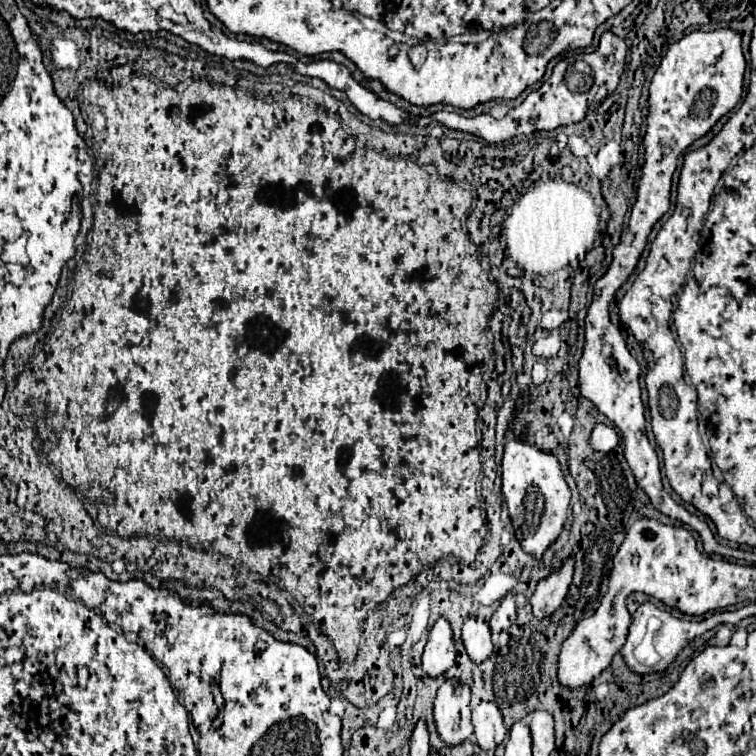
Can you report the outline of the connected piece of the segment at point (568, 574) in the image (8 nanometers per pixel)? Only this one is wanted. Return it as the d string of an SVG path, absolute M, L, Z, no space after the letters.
M567 559L561 569L551 573L547 579L539 581L533 597L529 599L533 607L533 615L537 619L551 617L561 607L567 589L571 585L571 577L573 577L573 559Z

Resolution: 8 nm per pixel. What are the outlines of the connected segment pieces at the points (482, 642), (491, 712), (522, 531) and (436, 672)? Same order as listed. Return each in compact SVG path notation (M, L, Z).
M469 617L463 623L461 629L461 639L465 645L465 651L473 663L483 663L491 657L493 653L493 643L491 643L491 633L489 625L485 621Z
M483 701L473 709L473 735L475 735L475 743L483 749L483 751L493 751L497 749L497 745L501 745L505 741L505 725L503 725L503 715L499 711L497 705Z
M507 431L501 473L503 473L501 491L509 507L515 537L521 543L525 553L541 561L547 547L557 541L559 533L563 531L563 523L567 519L571 493L565 483L561 465L555 455L543 453L537 447L525 445L519 441L519 437L513 431Z
M437 619L431 627L423 653L423 671L429 677L441 677L455 663L455 643L447 619Z

